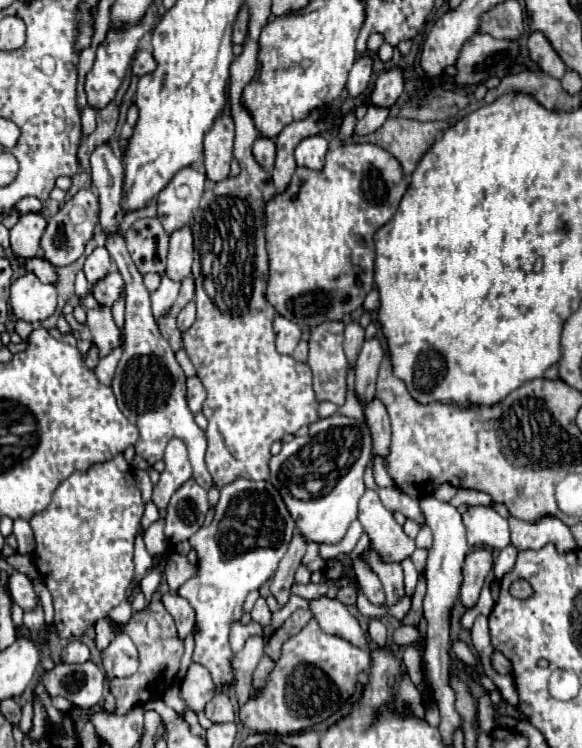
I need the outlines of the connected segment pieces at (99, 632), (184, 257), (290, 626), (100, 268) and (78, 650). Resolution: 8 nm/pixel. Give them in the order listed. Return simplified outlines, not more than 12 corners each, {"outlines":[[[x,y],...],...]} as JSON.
{"outlines":[[[108,618],[96,622],[96,646],[106,648],[116,632]],[[190,228],[170,236],[166,276],[182,282],[192,270]],[[298,610],[274,632],[264,648],[274,660],[290,636],[306,626],[312,612]],[[96,248],[84,264],[88,284],[110,272],[110,254]],[[80,640],[68,642],[62,662],[84,664],[90,650]]]}

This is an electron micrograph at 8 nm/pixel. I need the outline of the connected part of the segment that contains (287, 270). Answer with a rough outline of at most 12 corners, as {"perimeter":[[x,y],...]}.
{"perimeter":[[342,144],[266,204],[280,316],[314,328],[374,288],[400,162]]}

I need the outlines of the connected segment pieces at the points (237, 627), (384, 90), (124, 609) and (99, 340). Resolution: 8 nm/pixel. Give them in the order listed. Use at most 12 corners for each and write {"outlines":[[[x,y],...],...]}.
{"outlines":[[[250,620],[248,624],[232,626],[230,644],[240,650],[250,632],[256,632]],[[398,68],[378,76],[372,106],[390,108],[404,90]],[[124,599],[108,616],[126,623],[132,614],[131,603]],[[108,306],[88,310],[86,326],[100,358],[120,344]]]}

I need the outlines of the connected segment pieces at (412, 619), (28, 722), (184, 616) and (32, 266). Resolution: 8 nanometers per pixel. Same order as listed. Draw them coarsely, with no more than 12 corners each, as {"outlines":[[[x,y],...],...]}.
{"outlines":[[[420,574],[412,608],[402,620],[404,624],[418,626],[422,616],[422,598],[426,594],[426,580]],[[32,698],[22,708],[20,730],[32,728]],[[172,592],[164,594],[166,610],[176,622],[180,640],[194,630],[192,606]],[[38,256],[24,260],[28,272],[44,284],[56,284],[56,268]]]}

